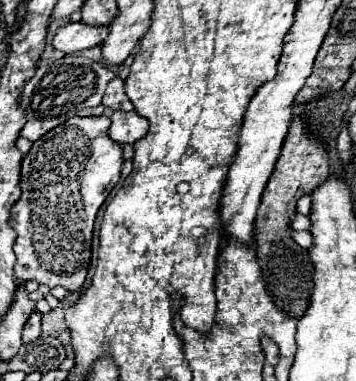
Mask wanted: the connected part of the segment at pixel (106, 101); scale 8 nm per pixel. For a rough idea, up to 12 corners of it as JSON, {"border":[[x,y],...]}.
{"border":[[111,79],[103,95],[103,105],[129,111],[123,81]]}

